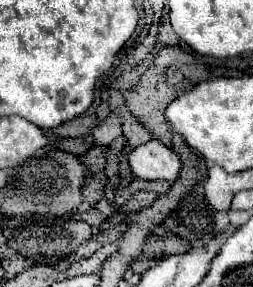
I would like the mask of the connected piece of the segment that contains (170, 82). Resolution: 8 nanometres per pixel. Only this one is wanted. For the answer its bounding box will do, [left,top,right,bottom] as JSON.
[124,46,208,142]

